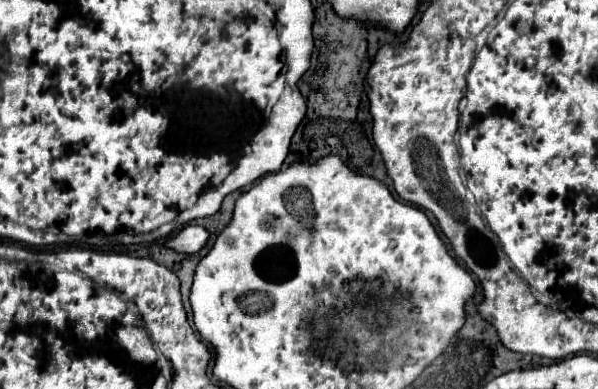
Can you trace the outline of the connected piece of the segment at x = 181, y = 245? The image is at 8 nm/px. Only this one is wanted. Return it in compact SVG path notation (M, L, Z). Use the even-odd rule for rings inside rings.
M183 227L175 239L167 241L167 247L179 253L199 253L209 241L209 231L203 227Z

